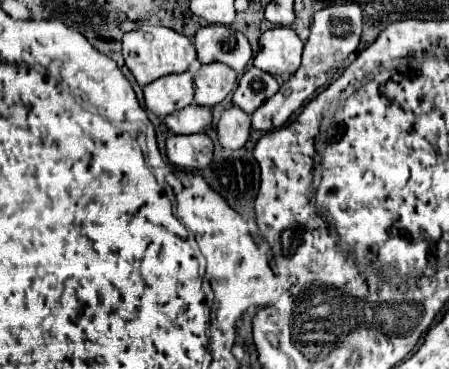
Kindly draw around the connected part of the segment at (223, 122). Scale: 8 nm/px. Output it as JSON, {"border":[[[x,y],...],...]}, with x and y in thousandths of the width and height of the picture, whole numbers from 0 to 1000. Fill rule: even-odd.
{"border":[[[530,290],[503,295],[486,328],[486,388],[499,404],[535,404],[552,382],[557,366],[557,312],[535,301]]]}

